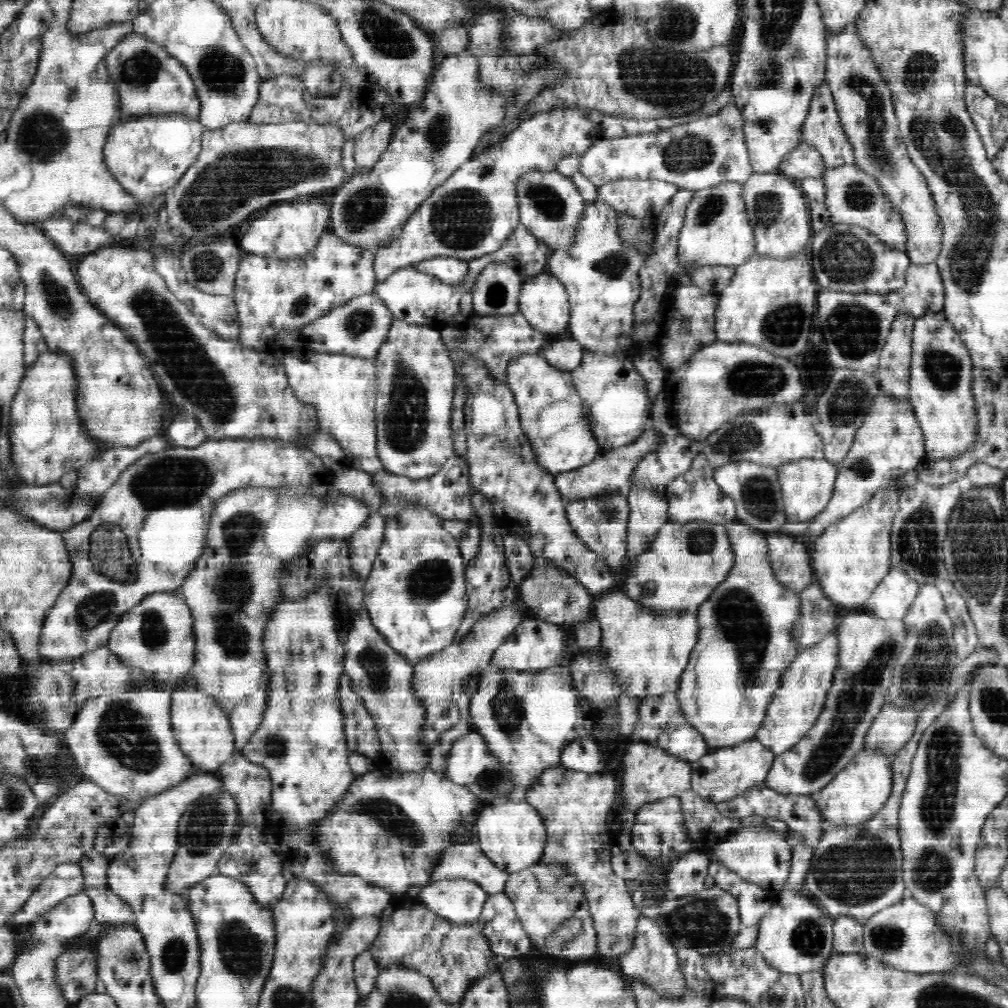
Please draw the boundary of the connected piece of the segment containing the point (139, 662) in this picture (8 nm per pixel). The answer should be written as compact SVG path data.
M152 594L121 616L108 640L108 651L117 661L136 671L142 671L146 679L155 681L158 687L173 693L178 680L184 679L195 664L194 619L182 594Z

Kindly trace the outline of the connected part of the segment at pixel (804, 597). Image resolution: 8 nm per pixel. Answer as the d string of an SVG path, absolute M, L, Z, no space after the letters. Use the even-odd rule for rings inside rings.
M813 581L808 588L799 592L802 603L800 620L796 624L794 637L801 650L814 646L817 642L832 631L838 624L836 606L823 593L822 587Z

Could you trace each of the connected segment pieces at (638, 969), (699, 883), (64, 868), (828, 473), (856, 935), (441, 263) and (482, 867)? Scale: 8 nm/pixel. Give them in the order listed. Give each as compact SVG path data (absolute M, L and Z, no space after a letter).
M644 916L638 922L634 948L622 956L620 968L626 977L638 979L654 991L670 995L670 997L679 995L688 989L683 974L680 972L675 946L667 939L666 934L662 933L660 926Z
M694 850L679 857L670 866L666 896L677 899L704 890L710 862L707 853Z
M78 861L60 863L52 874L43 878L41 882L42 884L34 890L32 898L27 898L23 908L7 922L10 927L32 924L44 914L44 910L48 911L50 907L56 906L62 898L82 891L84 886L82 866Z
M804 458L777 467L780 490L782 490L788 521L806 522L822 512L831 500L835 480L839 474L838 465L824 458Z
M838 917L833 921L833 950L840 954L863 954L863 924L852 917Z
M434 257L413 265L420 272L436 277L446 285L464 286L469 272L469 263L456 257Z
M464 841L444 850L442 861L432 872L430 882L442 878L474 879L488 894L493 895L505 892L508 877L506 869L496 866L480 850L477 841Z

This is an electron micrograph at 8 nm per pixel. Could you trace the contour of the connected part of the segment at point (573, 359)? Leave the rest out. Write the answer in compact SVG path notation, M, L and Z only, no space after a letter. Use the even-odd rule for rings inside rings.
M569 335L556 337L555 341L541 350L548 363L561 371L572 371L580 366L585 351L584 347Z

